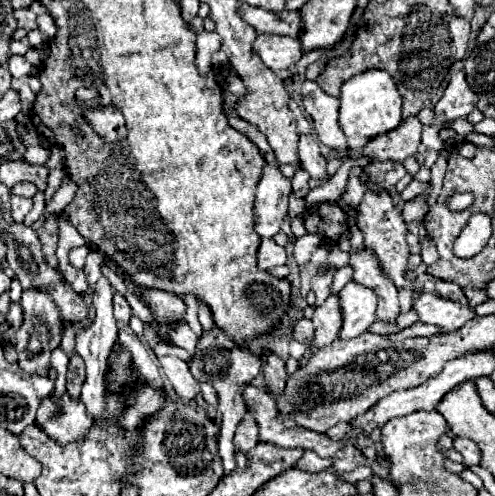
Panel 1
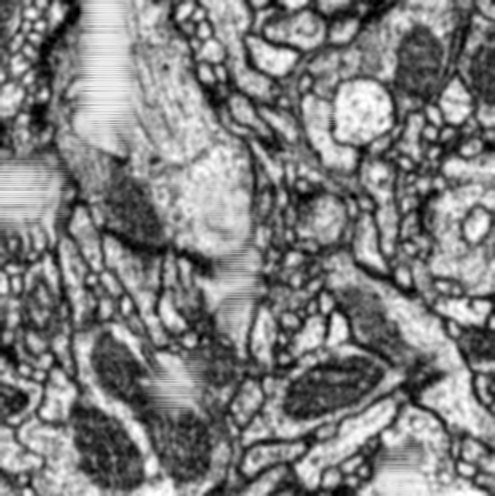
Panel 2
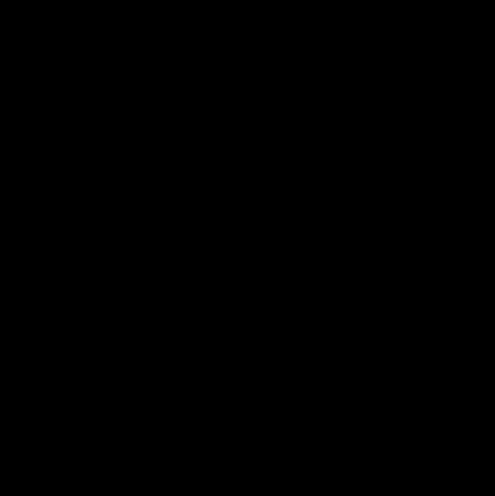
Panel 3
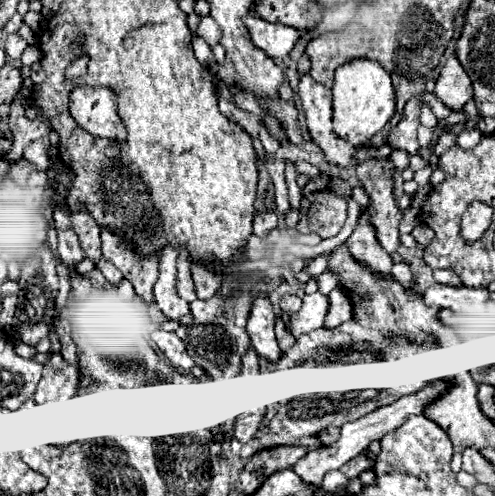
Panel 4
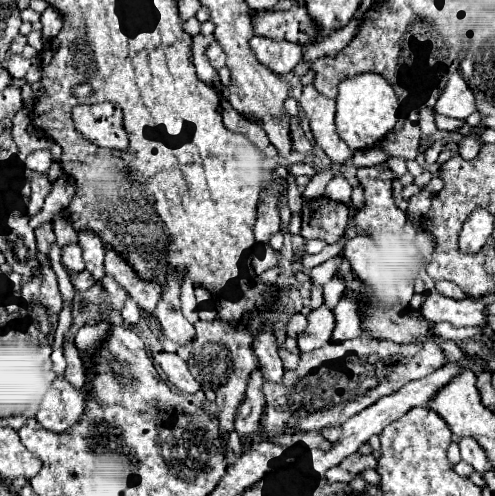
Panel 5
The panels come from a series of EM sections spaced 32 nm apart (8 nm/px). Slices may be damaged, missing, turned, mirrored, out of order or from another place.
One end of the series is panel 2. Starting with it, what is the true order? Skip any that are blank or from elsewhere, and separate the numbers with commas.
2, 4, 5, 1

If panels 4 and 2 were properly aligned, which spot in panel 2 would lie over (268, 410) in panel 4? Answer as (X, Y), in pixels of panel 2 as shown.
(266, 400)

